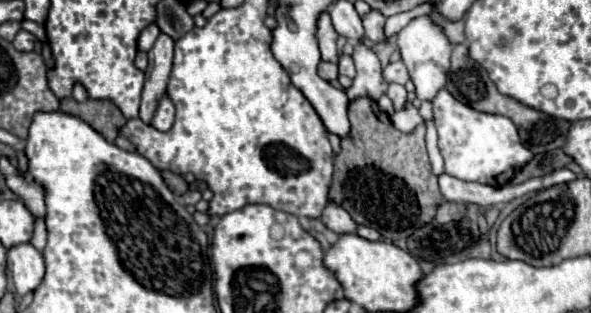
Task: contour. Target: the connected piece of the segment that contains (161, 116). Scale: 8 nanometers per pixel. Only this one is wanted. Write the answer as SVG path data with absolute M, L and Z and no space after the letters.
M164 95L162 97L162 103L158 103L158 111L156 111L156 115L154 115L154 123L152 123L152 127L156 127L158 131L170 131L172 129L172 125L174 125L174 105L172 105L172 101Z

